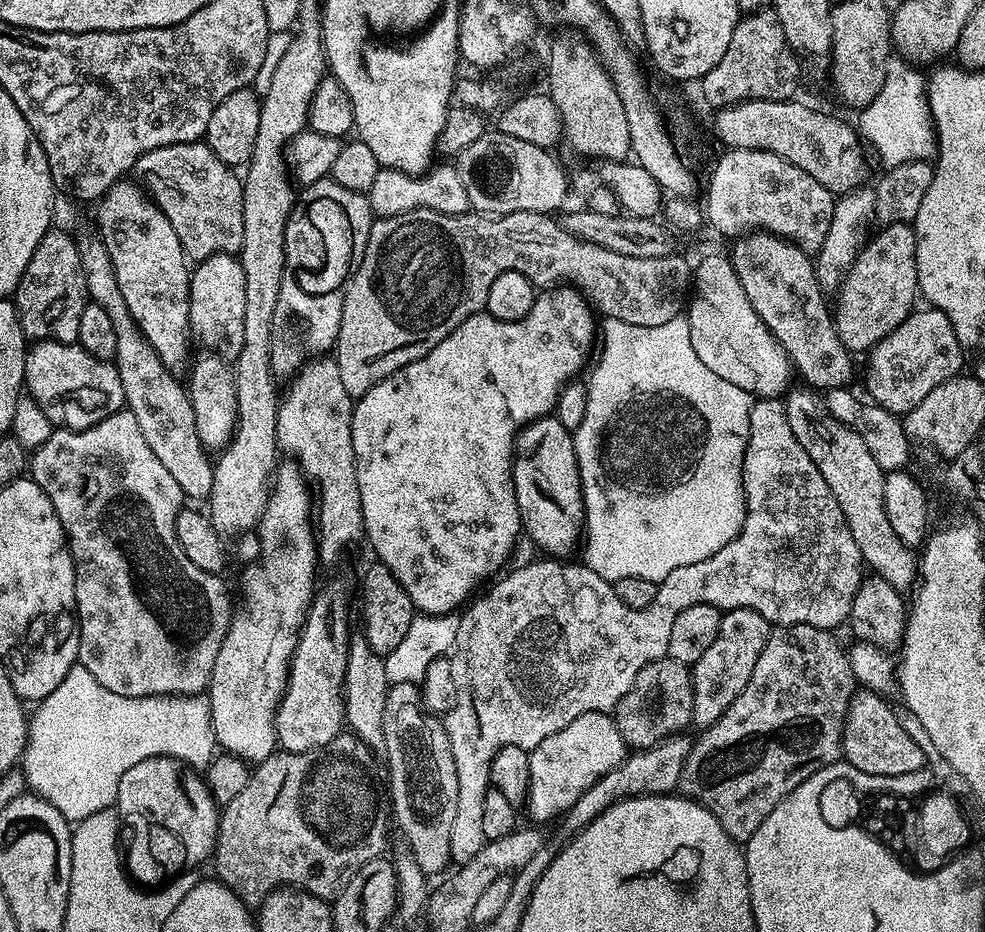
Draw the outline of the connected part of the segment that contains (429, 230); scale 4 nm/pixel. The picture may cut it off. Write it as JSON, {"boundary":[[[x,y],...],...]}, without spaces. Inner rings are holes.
{"boundary":[[[429,208],[373,219],[370,238],[366,242],[366,250],[362,254],[362,262],[358,266],[358,270],[352,275],[351,280],[349,280],[348,287],[344,290],[342,326],[338,330],[338,338],[334,349],[334,359],[338,366],[338,374],[342,377],[342,386],[346,386],[346,394],[350,394],[354,398],[366,395],[371,388],[378,386],[378,382],[390,378],[390,374],[410,366],[410,362],[414,362],[426,354],[430,354],[430,350],[434,350],[434,346],[438,346],[438,342],[445,340],[462,322],[466,322],[466,318],[485,311],[490,298],[490,286],[494,283],[494,278],[498,278],[498,274],[520,272],[533,286],[540,290],[548,290],[561,284],[571,286],[586,294],[590,292],[594,296],[592,302],[595,309],[603,317],[629,322],[631,325],[662,326],[663,323],[670,322],[683,313],[692,286],[692,266],[691,263],[688,264],[687,260],[681,257],[682,255],[675,253],[658,258],[626,256],[614,252],[614,250],[608,250],[604,246],[594,244],[594,242],[579,240],[574,234],[570,234],[564,229],[563,223],[556,221],[555,224],[552,220],[555,219],[543,212],[507,212],[505,216],[498,216],[495,214],[477,214],[475,211],[469,210],[460,216],[451,216],[450,214],[438,214]]]}

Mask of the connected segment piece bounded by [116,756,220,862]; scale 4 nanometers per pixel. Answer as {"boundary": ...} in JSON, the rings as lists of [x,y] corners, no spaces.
{"boundary":[[[151,756],[146,762],[138,762],[122,774],[118,794],[118,808],[144,808],[164,820],[172,832],[180,832],[189,851],[189,861],[207,861],[216,851],[216,835],[220,825],[220,812],[215,800],[208,790],[205,777],[180,760],[171,756]]]}

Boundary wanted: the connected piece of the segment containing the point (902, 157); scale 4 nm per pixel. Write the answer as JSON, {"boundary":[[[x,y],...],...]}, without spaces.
{"boundary":[[[889,57],[878,94],[857,115],[856,128],[861,139],[876,148],[885,169],[902,162],[931,161],[936,155],[936,132],[929,110],[926,82],[923,73],[918,71],[903,57]]]}

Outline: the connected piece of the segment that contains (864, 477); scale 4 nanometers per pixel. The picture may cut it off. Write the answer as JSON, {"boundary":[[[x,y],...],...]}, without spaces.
{"boundary":[[[793,387],[783,397],[786,422],[790,422],[790,430],[794,430],[794,438],[798,438],[798,446],[802,446],[802,450],[806,450],[806,454],[810,454],[814,466],[818,466],[818,474],[822,474],[822,478],[826,478],[826,486],[830,486],[838,506],[842,506],[846,526],[850,526],[850,535],[853,536],[854,543],[858,545],[861,561],[867,567],[869,564],[872,567],[869,569],[875,575],[886,578],[886,582],[890,582],[890,586],[897,588],[901,594],[907,593],[918,579],[918,556],[913,549],[905,546],[902,538],[898,538],[898,534],[894,534],[894,530],[890,527],[890,520],[886,518],[886,498],[884,497],[886,473],[878,466],[878,462],[874,462],[874,457],[870,455],[870,450],[866,447],[863,438],[860,437],[859,431],[832,417],[827,410],[825,401],[820,396],[816,397],[817,393],[811,387],[809,388]]]}

